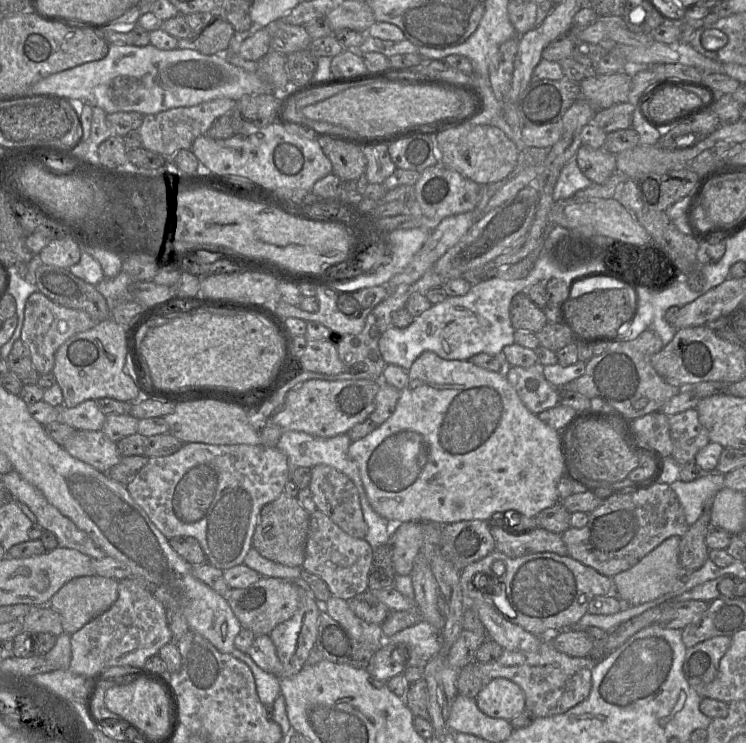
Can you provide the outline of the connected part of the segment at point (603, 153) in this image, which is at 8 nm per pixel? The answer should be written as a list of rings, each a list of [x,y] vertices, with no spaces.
[[[581,145],[576,161],[582,173],[593,183],[604,183],[616,171],[615,154],[602,148]]]

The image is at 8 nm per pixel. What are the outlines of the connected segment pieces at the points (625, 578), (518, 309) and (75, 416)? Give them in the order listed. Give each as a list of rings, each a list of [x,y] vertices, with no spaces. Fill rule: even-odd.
[[[671,536],[644,556],[636,565],[612,577],[614,594],[624,605],[640,605],[655,600],[676,588],[686,574],[679,562],[681,537]]]
[[[519,292],[512,298],[510,319],[515,330],[532,333],[539,332],[548,323],[543,310],[528,297],[526,292]]]
[[[86,400],[73,408],[59,407],[59,421],[75,430],[102,431],[104,415],[95,400]]]

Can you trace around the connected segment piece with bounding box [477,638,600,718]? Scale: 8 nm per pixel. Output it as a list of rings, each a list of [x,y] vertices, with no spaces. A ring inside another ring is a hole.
[[[542,638],[537,652],[503,650],[496,661],[477,662],[477,667],[487,678],[502,677],[517,684],[525,694],[525,708],[536,718],[562,714],[588,697],[592,669],[600,661],[568,656],[556,650],[552,640]]]

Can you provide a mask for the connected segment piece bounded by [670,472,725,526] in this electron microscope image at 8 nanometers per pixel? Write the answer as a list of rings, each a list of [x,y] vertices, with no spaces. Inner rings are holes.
[[[709,472],[709,474],[705,477],[696,479],[690,482],[683,482],[681,480],[677,480],[670,484],[670,487],[677,495],[679,502],[683,508],[686,521],[688,525],[694,524],[699,517],[702,515],[704,505],[707,501],[711,500],[711,507],[712,501],[715,494],[724,488],[724,479],[725,474],[719,472]]]

